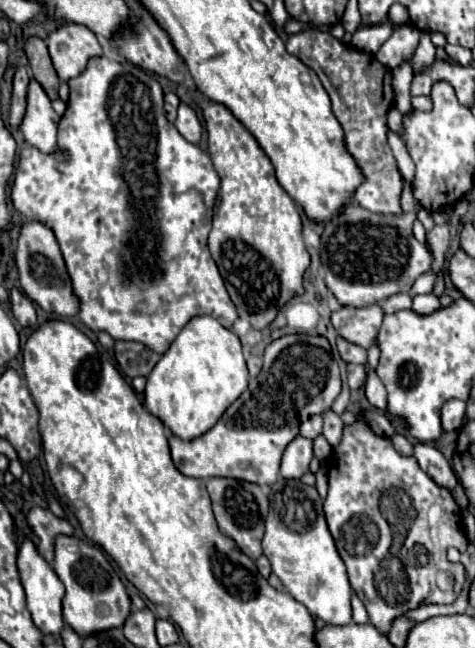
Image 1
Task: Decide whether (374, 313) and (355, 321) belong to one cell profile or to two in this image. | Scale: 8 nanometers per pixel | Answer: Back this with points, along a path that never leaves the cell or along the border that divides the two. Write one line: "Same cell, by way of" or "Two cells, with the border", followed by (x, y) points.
Same cell, by way of (360, 326)

